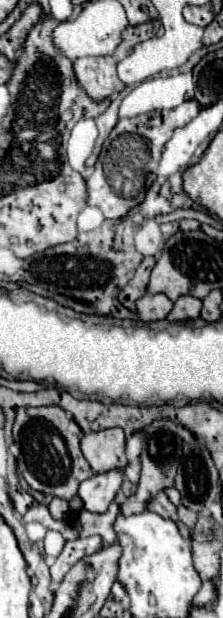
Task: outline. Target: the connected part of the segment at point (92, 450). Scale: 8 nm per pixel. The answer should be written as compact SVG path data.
M105 429L97 433L85 433L81 439L81 451L89 461L93 473L107 473L113 469L125 471L125 435L121 429Z

